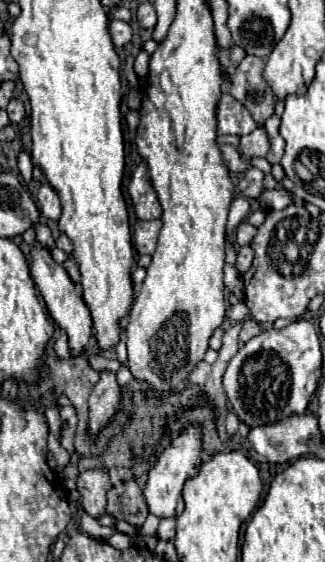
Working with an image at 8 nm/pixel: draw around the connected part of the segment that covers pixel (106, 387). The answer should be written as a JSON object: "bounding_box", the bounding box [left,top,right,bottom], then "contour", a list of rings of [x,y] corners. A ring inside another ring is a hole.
{"bounding_box":[89,371,119,433],"contour":[[[103,371],[89,397],[89,431],[97,433],[115,413],[119,401],[119,383],[113,371]]]}

